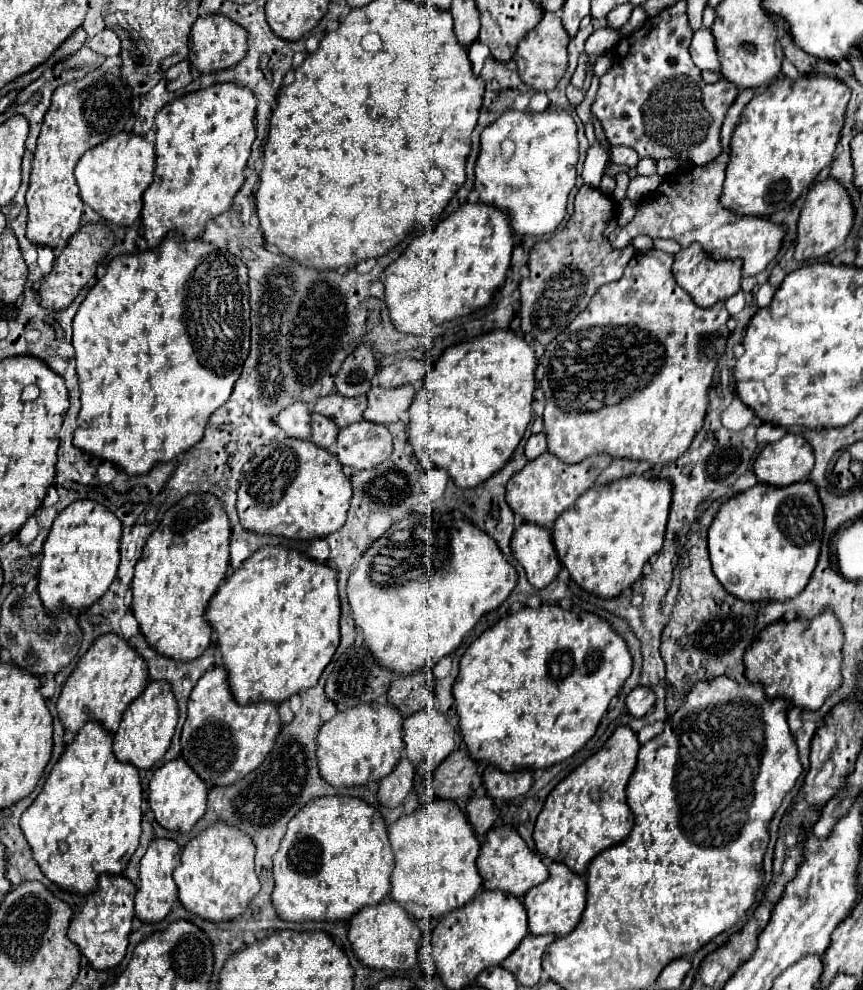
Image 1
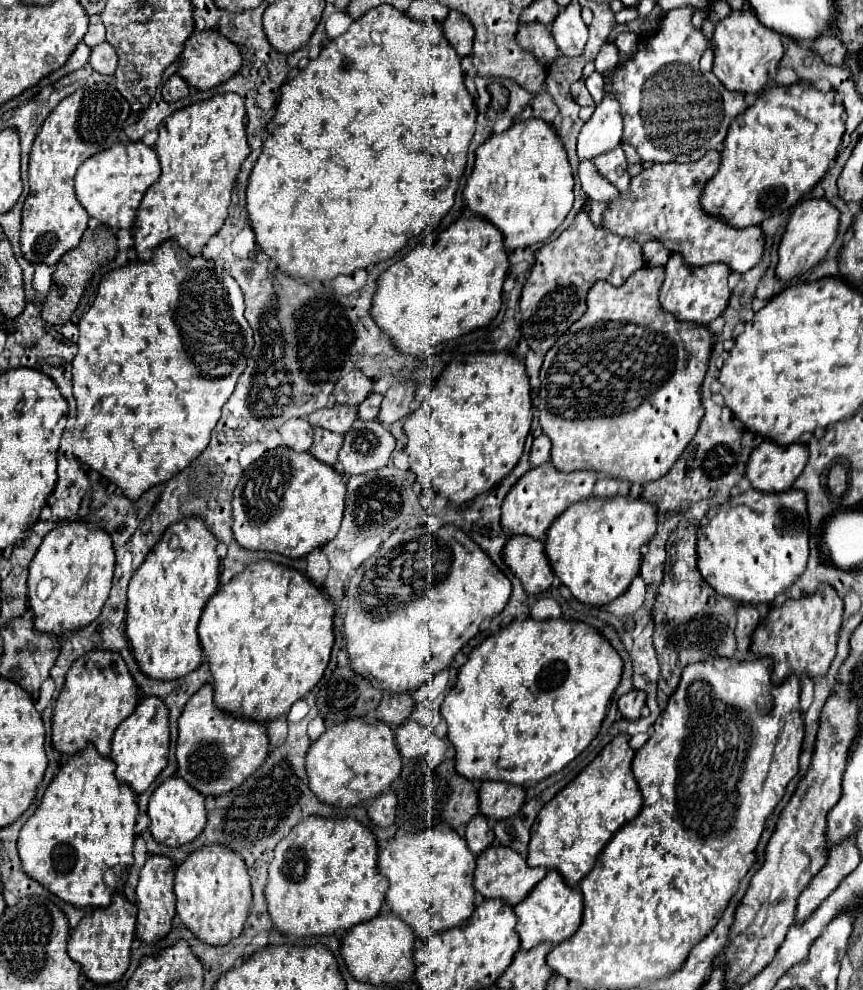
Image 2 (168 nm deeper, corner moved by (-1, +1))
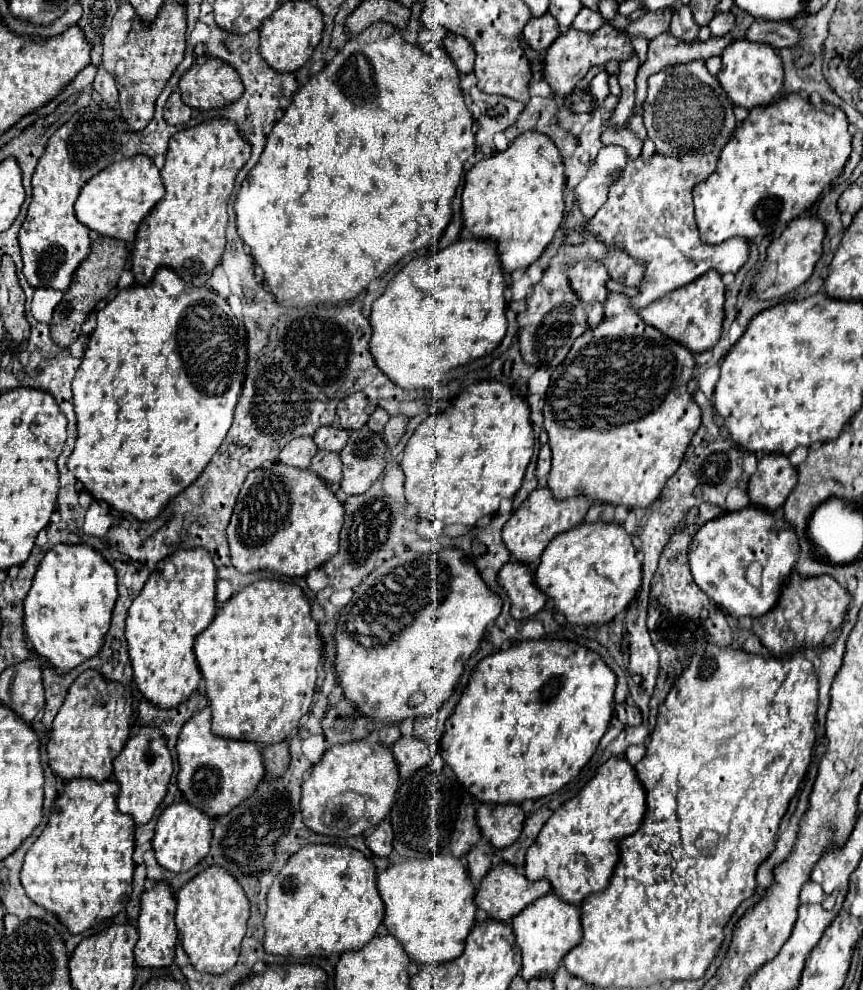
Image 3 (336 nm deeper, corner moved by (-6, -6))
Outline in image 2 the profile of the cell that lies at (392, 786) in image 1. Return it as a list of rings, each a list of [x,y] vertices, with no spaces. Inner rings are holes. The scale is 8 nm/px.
[[[386,791],[386,793],[378,795],[374,799],[372,807],[368,807],[368,817],[378,827],[390,827],[394,823],[394,817],[396,817],[396,795],[394,795],[394,791]]]

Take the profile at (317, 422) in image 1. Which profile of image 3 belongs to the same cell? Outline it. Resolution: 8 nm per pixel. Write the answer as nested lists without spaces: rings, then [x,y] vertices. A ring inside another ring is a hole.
[[[319,450],[315,454],[315,458],[311,460],[309,470],[313,470],[317,476],[327,480],[329,484],[337,486],[341,482],[341,454],[329,452],[329,450]]]

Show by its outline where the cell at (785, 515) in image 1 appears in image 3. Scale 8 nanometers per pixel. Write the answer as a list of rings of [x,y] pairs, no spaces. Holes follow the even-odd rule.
[[[753,504],[737,512],[725,512],[723,516],[709,520],[707,524],[699,528],[699,532],[695,534],[689,546],[689,566],[693,572],[693,580],[717,606],[721,606],[727,614],[735,618],[759,618],[767,614],[767,610],[773,610],[783,592],[783,580],[785,578],[789,580],[797,564],[797,558],[799,558],[799,538],[797,538],[795,526],[787,522],[785,518],[777,518],[773,512],[753,506]],[[753,562],[761,562],[763,566],[763,576],[761,576],[759,586],[751,586],[745,578],[747,568]]]

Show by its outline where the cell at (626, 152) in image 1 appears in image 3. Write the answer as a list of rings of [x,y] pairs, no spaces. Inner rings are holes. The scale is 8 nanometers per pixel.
[[[607,144],[599,150],[595,162],[589,166],[585,178],[575,188],[577,202],[585,216],[593,216],[607,200],[607,190],[617,180],[619,170],[627,162],[625,148],[617,144]]]

